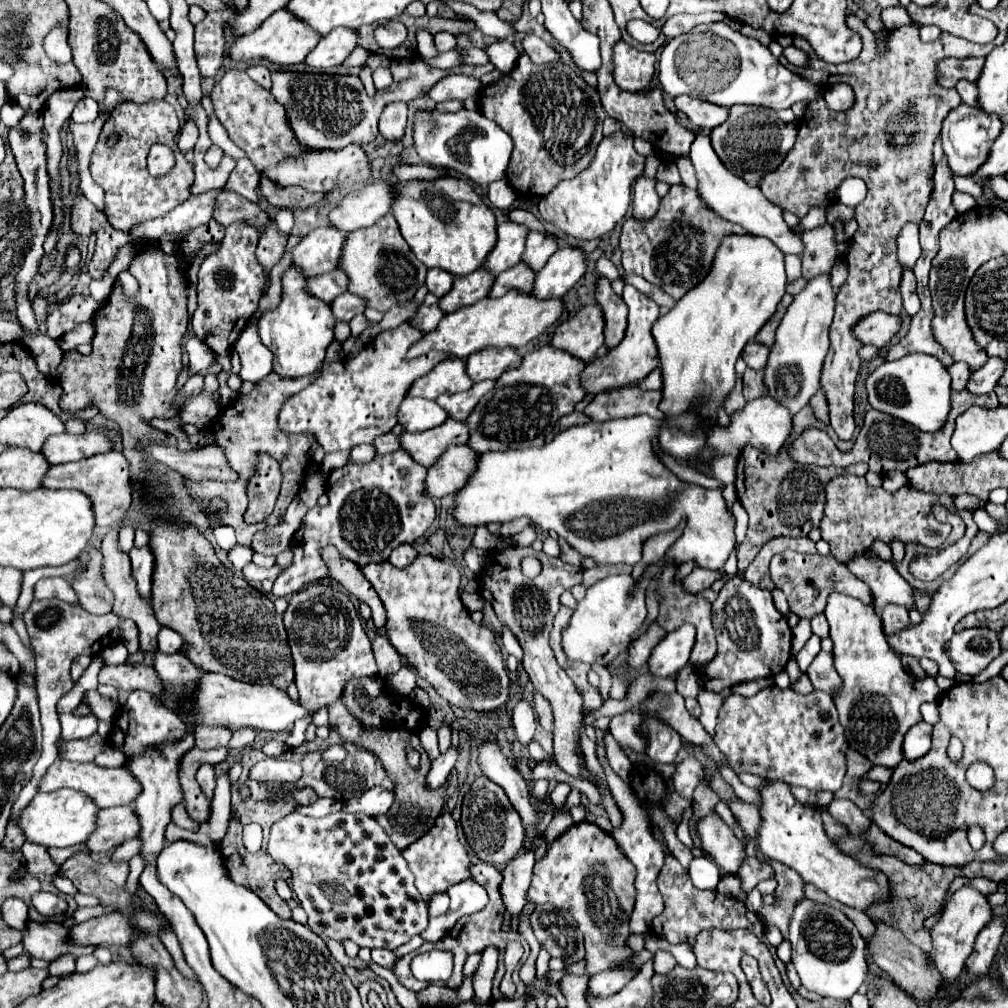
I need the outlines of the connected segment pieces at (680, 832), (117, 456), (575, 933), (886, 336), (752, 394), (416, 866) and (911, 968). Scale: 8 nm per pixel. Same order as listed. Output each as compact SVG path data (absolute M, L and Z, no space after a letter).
M691 806L685 810L682 820L679 823L676 830L676 834L679 840L681 840L681 842L683 842L689 848L694 847L693 840L688 830L689 821L692 818L692 816L693 816L693 807Z
M105 452L105 454L95 454L95 456L79 460L79 462L51 466L47 470L47 476L43 478L43 488L53 488L53 490L67 488L67 490L85 492L85 496L93 504L97 526L123 524L125 514L131 506L129 468L125 468L125 456L121 452Z
M547 904L537 906L531 914L531 926L537 940L549 950L553 958L563 960L565 966L583 960L583 934L569 912Z
M875 312L871 316L865 316L855 326L855 338L861 344L871 344L875 348L883 348L899 332L899 326L901 326L901 320L897 316L891 316L885 312Z
M751 368L745 370L743 392L745 392L745 400L755 400L767 394L767 388L763 384L763 370L751 370Z
M443 812L437 818L435 826L425 836L421 836L417 842L407 846L401 854L407 860L409 870L415 876L415 886L417 886L417 890L423 896L425 902L431 900L433 894L447 892L449 886L459 884L459 882L463 882L463 880L467 880L471 876L471 872L469 872L471 858L469 858L465 846L459 842L457 824L455 824L455 820L453 820L453 816L449 812Z
M875 922L875 936L865 942L871 948L871 958L875 960L875 964L883 972L887 972L891 976L891 980L895 984L899 984L907 994L913 994L919 1000L929 1000L939 992L939 986L941 986L939 972L935 968L931 968L927 954L919 946L911 944L903 936L901 930L889 926L889 924L883 924L883 922Z

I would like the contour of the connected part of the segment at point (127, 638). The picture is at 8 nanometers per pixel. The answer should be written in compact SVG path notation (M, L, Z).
M123 620L123 644L127 646L129 654L135 654L139 650L139 632L133 620Z

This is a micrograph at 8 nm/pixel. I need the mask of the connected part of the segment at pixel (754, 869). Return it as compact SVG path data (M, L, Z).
M745 858L745 864L741 866L741 874L737 872L739 880L741 880L741 888L743 890L751 890L755 888L761 880L773 878L773 868L769 864L763 864L755 858Z

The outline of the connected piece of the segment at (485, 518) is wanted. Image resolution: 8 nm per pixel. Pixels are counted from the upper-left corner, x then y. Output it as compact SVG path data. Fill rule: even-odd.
M633 416L633 418L621 418L621 420L609 420L609 422L589 422L583 426L573 426L569 430L559 432L551 442L543 444L541 448L523 448L523 450L507 450L507 452L483 452L477 454L477 466L475 472L467 478L467 484L455 494L455 510L453 510L453 518L459 526L463 528L471 528L471 526L487 526L491 522L511 522L515 518L523 518L527 516L531 522L535 522L537 526L541 526L541 530L555 530L561 538L565 538L581 556L589 556L593 558L597 564L637 564L641 560L641 550L643 550L643 542L659 532L667 532L673 530L681 518L687 518L687 526L683 536L669 548L665 562L669 558L675 558L679 564L695 560L697 566L703 568L711 568L711 570L721 570L723 564L729 558L729 552L733 550L735 544L735 518L729 514L729 508L725 504L725 500L721 498L721 490L705 490L697 484L687 484L683 480L679 480L655 454L655 446L651 442L651 438L657 438L659 428L661 428L661 420L653 420L651 416Z

